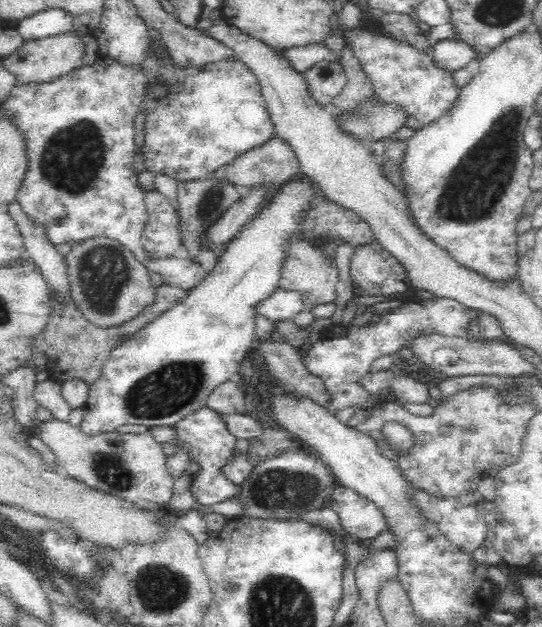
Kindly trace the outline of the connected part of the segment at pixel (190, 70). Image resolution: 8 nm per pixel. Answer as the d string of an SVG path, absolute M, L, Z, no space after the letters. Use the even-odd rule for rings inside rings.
M147 35L147 47L145 47L145 53L141 55L141 61L139 61L139 65L141 65L141 71L143 71L143 75L145 75L145 93L143 93L143 97L141 97L141 101L137 103L137 113L135 113L135 117L139 115L139 113L143 113L143 117L145 117L145 123L143 123L143 161L145 161L145 167L147 167L147 171L151 173L151 175L167 175L167 177L171 177L171 179L177 179L177 181L187 181L187 179L205 179L207 175L211 175L211 173L217 173L219 169L225 169L227 165L231 165L237 157L241 157L245 151L249 151L251 147L261 147L267 139L271 139L273 135L275 135L275 125L273 125L273 121L269 119L269 111L267 111L267 101L265 101L265 97L263 97L263 93L261 93L261 85L259 85L259 81L257 81L257 77L249 71L249 67L239 59L239 57L235 57L235 55L229 55L229 57L223 57L223 59L213 59L213 61L205 61L205 63L177 63L175 59L173 59L173 53L171 53L171 49L169 49L169 45L165 43L165 39L161 41L161 45L163 45L163 49L167 51L167 57L161 57L161 53L159 53L159 43L153 39L153 37L149 37Z

